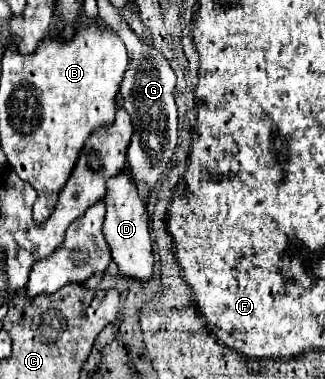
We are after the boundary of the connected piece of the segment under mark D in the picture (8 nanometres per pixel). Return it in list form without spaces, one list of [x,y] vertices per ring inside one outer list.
[[[128,172],[108,180],[108,192],[104,202],[108,204],[104,236],[110,246],[112,258],[118,264],[120,274],[126,278],[134,278],[136,282],[150,282],[154,278],[154,252],[152,252],[152,240],[148,232],[148,214],[144,202],[138,196],[138,188],[130,180]]]

